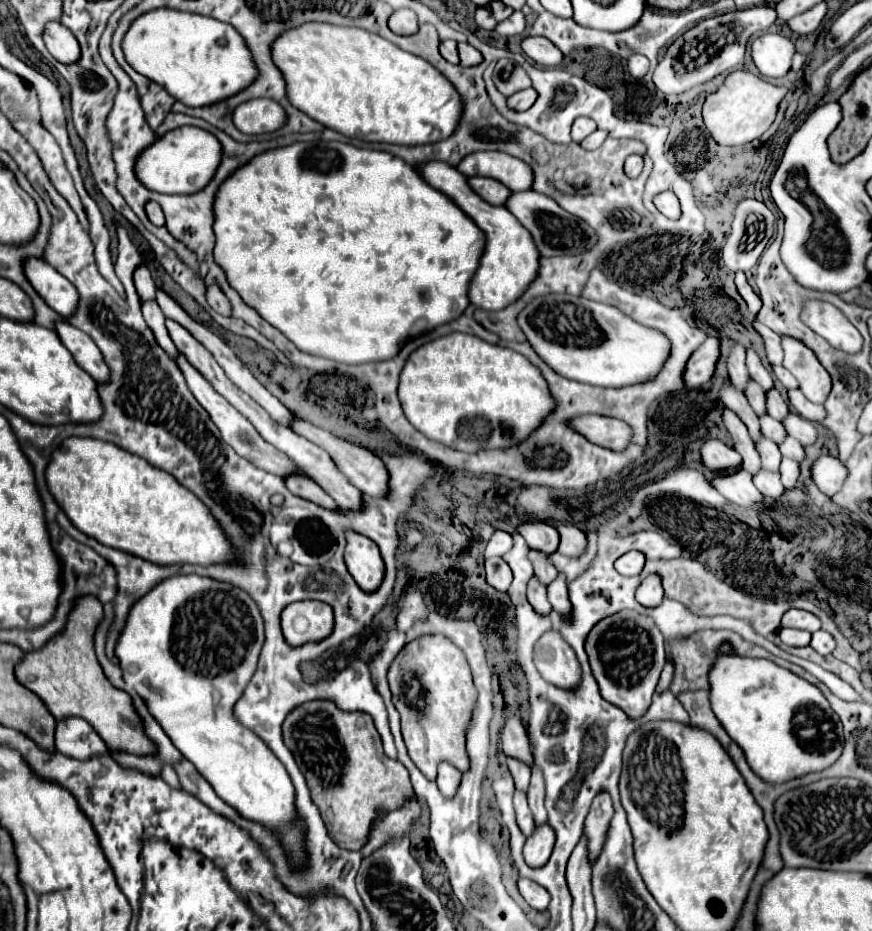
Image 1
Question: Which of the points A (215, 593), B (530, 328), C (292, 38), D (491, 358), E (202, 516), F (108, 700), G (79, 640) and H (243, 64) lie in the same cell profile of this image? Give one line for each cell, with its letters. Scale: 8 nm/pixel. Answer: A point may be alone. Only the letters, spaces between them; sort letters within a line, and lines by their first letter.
A
B
C
D
E
F G
H

